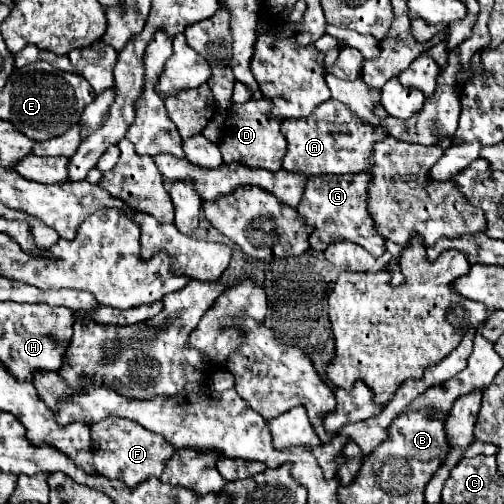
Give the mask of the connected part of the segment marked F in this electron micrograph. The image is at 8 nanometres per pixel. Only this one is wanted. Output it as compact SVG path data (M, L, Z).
M109 416L97 424L91 424L91 442L93 442L93 466L99 474L107 478L123 480L127 486L137 486L151 476L161 476L165 464L175 454L175 448L165 442L161 434L145 430L133 420Z

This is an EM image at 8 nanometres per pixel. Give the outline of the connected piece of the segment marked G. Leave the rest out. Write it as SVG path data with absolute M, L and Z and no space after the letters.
M341 174L341 176L317 176L309 178L309 186L305 188L305 198L299 204L299 214L305 222L315 228L311 238L313 250L325 250L329 244L335 242L355 242L363 246L369 254L379 258L385 252L385 238L373 230L373 220L369 218L365 206L369 174Z

